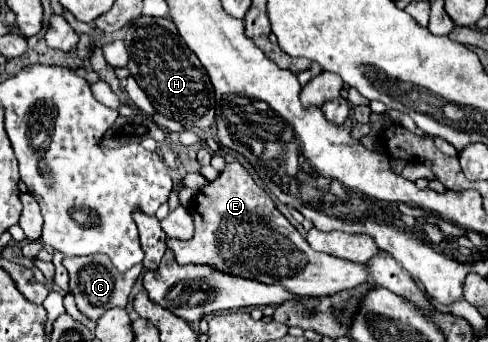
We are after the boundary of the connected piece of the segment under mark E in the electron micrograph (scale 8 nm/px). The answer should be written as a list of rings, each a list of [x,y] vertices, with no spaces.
[[[229,162],[221,176],[193,198],[189,212],[195,220],[195,236],[187,242],[167,240],[179,264],[209,264],[235,276],[279,284],[297,296],[317,298],[357,288],[369,280],[369,268],[365,264],[339,260],[337,256],[313,250],[275,208],[271,196],[255,184],[241,162]]]

